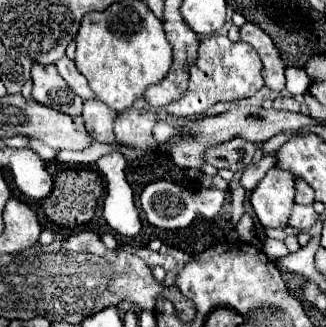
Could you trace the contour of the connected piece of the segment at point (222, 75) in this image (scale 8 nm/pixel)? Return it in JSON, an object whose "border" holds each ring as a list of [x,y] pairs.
{"border":[[[216,34],[200,42],[198,58],[194,66],[190,68],[188,90],[180,100],[168,104],[166,112],[176,118],[200,116],[218,102],[232,102],[232,100],[248,98],[254,92],[258,92],[262,86],[264,86],[262,60],[256,54],[256,50],[244,42],[230,42],[226,34]]]}

